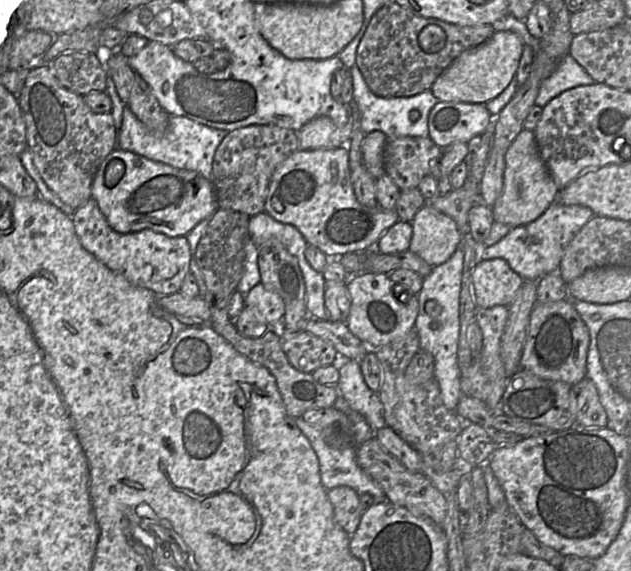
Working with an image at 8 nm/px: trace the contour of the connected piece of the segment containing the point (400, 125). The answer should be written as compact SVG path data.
M356 65L349 71L353 80L353 102L360 111L361 128L365 134L379 130L388 139L401 136L429 137L428 116L439 102L431 89L410 97L380 97L370 90Z

